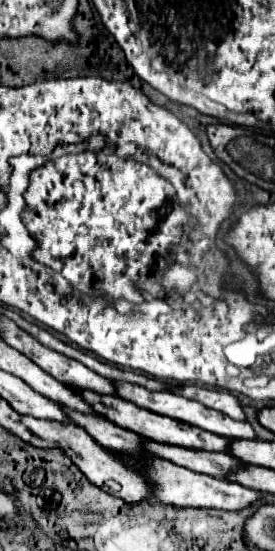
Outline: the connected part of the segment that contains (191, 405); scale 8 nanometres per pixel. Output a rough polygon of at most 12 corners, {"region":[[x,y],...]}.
{"region":[[111,380],[119,398],[225,438],[255,438],[237,422],[173,392]]}

